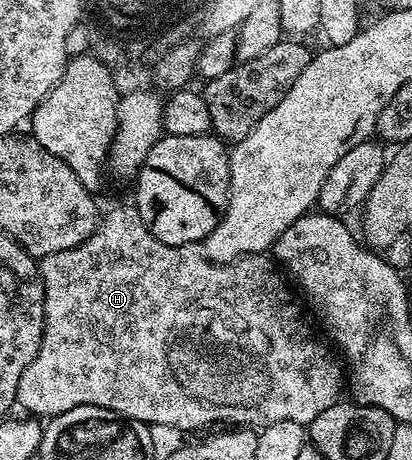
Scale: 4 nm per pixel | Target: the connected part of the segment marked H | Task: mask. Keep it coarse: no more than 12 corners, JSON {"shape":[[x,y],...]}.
{"shape":[[137,205],[38,262],[17,405],[308,424],[344,390],[273,257]]}

